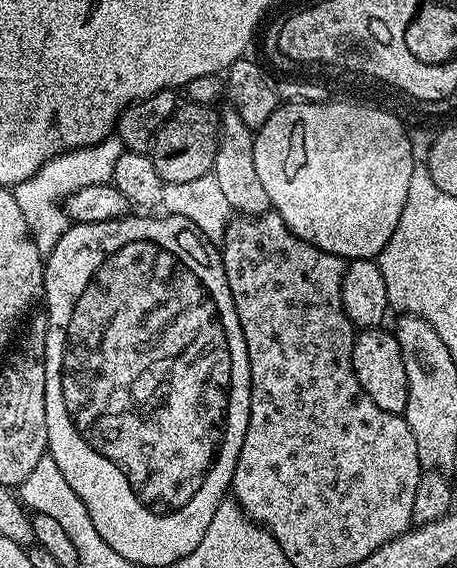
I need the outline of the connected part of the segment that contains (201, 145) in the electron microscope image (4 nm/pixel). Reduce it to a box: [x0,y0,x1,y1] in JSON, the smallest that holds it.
[150,101,220,184]

